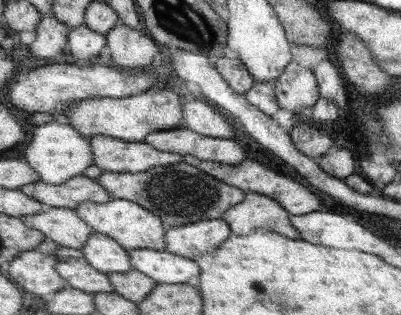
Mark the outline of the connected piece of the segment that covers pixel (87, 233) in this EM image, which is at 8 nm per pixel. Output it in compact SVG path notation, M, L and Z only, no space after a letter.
M48 206L38 214L23 216L22 220L31 229L37 229L53 239L56 245L73 249L85 247L86 241L95 233L75 209Z

